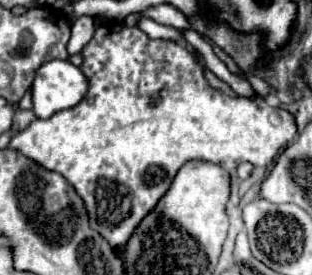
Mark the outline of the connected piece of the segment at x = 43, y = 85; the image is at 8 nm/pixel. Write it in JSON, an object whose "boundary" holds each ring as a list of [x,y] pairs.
{"boundary":[[[51,60],[33,80],[33,114],[49,118],[59,110],[77,106],[87,94],[85,74],[69,60]]]}

